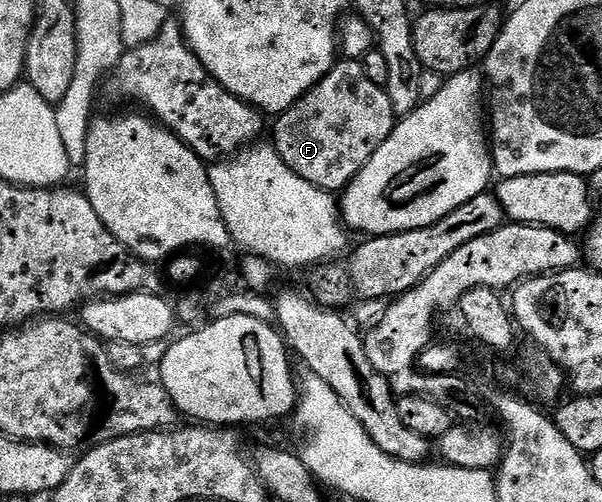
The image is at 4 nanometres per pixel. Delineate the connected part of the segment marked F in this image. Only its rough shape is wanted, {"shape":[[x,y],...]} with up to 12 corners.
{"shape":[[358,59],[274,120],[275,152],[339,193],[396,125]]}

